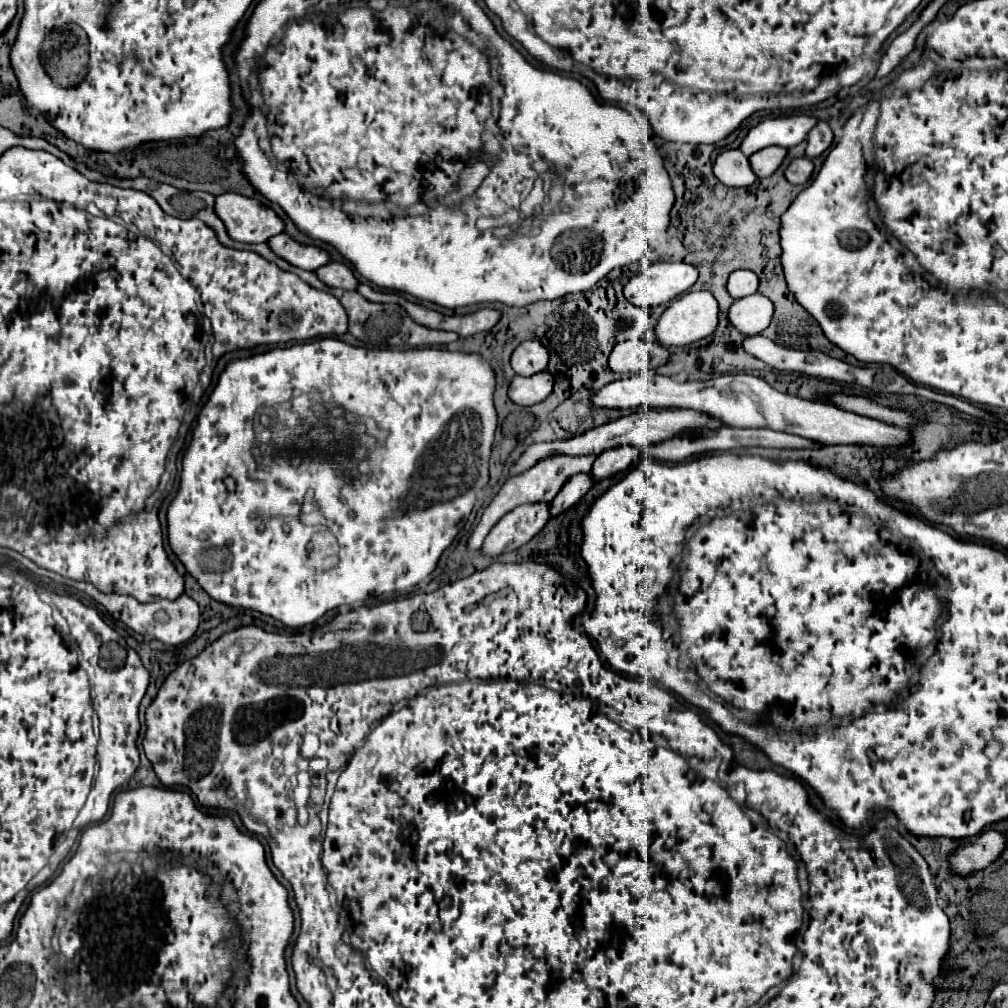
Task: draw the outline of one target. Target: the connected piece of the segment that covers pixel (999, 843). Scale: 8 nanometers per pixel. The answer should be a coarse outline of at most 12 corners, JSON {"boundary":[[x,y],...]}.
{"boundary":[[985,830],[975,844],[951,856],[961,876],[997,860],[1007,836]]}

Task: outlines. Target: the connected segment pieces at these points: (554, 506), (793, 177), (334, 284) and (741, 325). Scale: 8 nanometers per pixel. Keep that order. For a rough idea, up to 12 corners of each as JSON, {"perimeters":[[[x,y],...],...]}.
{"perimeters":[[[589,474],[567,480],[549,504],[551,516],[571,508],[591,488]],[[807,156],[791,160],[785,178],[791,184],[805,184],[813,172]],[[339,262],[317,268],[323,284],[341,290],[355,290],[353,272]],[[761,294],[729,306],[729,322],[743,336],[761,334],[773,316]]]}

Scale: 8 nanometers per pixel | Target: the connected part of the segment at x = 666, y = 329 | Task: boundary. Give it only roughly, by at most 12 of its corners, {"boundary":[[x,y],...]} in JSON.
{"boundary":[[685,292],[653,332],[661,346],[685,346],[715,330],[711,292]]}

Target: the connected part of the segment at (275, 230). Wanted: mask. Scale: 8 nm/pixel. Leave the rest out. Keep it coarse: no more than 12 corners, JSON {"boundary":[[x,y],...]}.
{"boundary":[[215,196],[229,238],[267,242],[283,222],[255,198]]}

